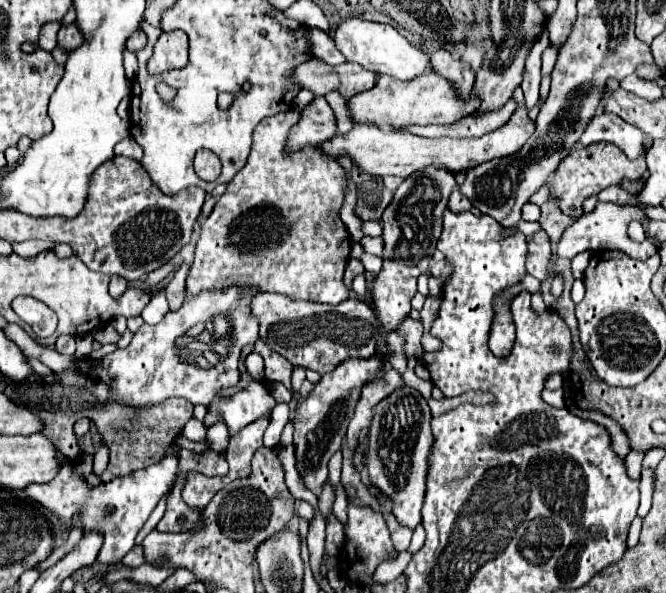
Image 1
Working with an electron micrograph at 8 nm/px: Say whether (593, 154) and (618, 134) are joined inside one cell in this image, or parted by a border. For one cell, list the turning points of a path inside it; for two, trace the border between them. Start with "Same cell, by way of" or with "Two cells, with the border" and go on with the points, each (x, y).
Two cells, with the border (578, 147), (587, 147), (595, 142), (613, 143), (626, 154), (626, 157), (634, 159), (639, 158), (646, 151), (646, 147), (644, 147), (645, 136)

